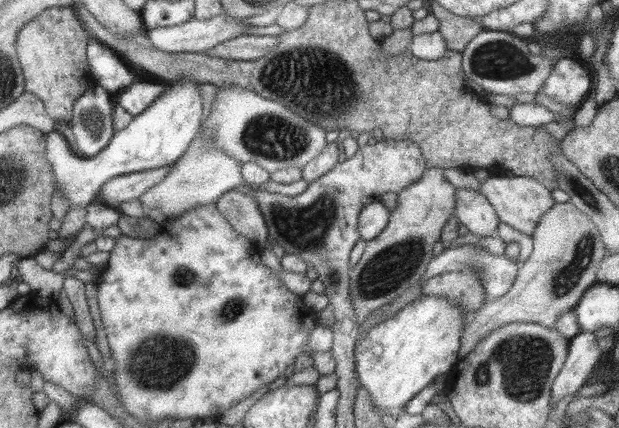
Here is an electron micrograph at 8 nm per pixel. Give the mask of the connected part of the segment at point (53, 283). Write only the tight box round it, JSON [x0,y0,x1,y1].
[18,257,75,297]

